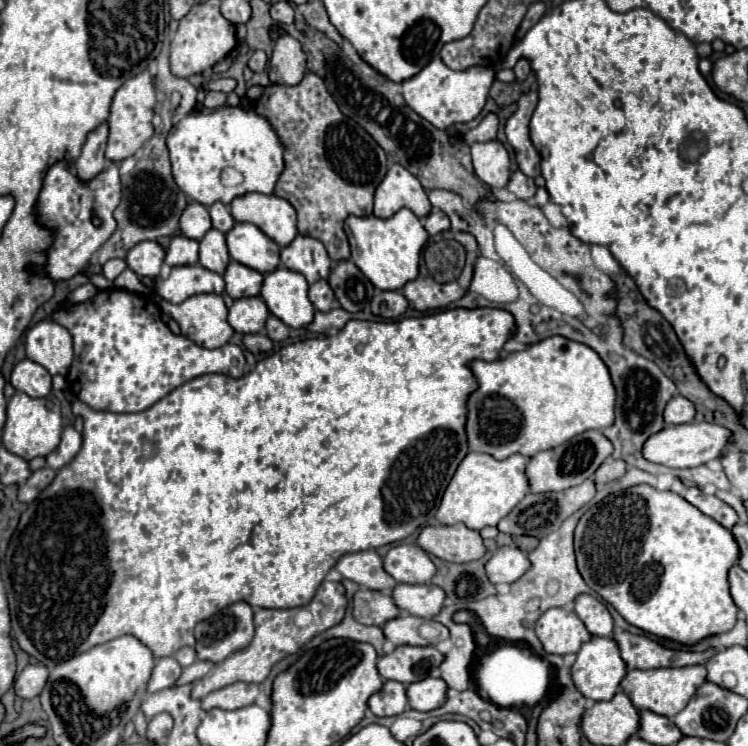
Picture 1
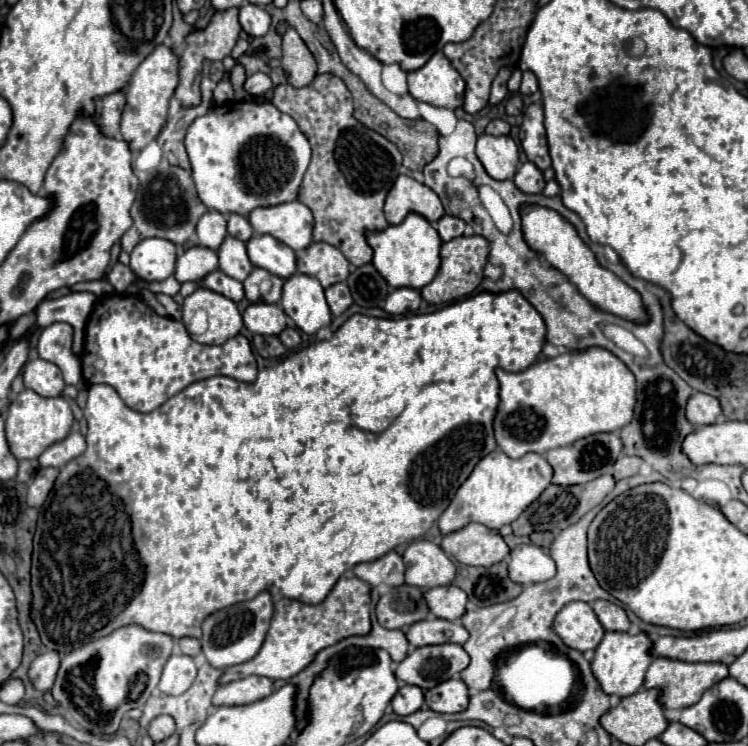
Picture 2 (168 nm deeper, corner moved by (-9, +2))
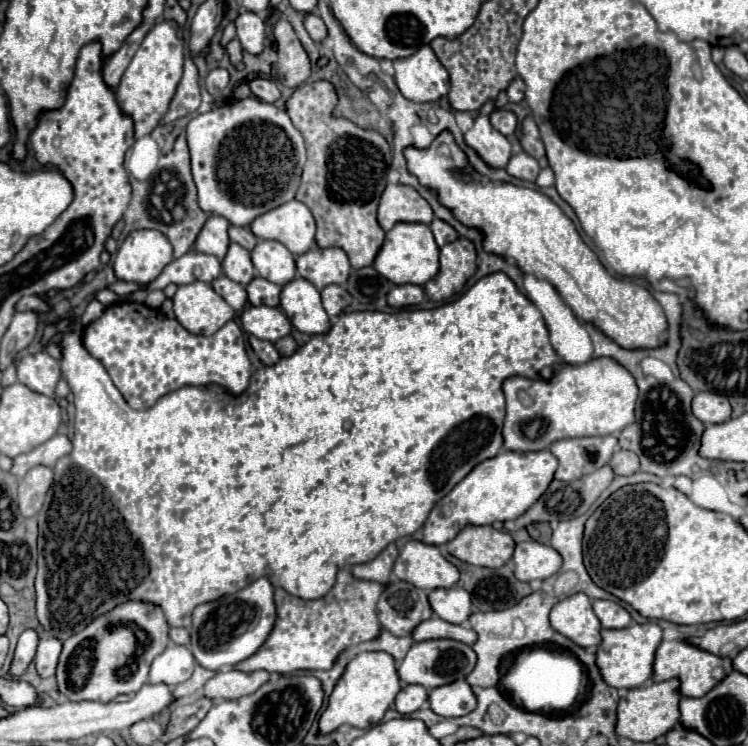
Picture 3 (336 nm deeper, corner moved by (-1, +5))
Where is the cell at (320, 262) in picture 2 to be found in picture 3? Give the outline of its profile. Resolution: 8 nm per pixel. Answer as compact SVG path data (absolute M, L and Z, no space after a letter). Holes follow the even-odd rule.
M312 246L308 252L296 256L296 270L302 278L322 290L328 284L346 284L352 266L342 248Z

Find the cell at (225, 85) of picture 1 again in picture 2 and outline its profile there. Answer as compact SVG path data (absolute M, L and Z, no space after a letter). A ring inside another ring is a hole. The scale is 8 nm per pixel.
M254 73L254 75L248 77L246 83L244 83L244 89L246 89L248 93L256 95L256 97L264 95L264 93L270 91L272 87L274 87L274 85L272 85L272 81L270 81L270 77L268 77L266 73Z

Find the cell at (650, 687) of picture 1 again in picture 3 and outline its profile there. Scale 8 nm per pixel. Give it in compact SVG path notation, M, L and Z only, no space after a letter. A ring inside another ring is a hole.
M674 640L674 642L662 642L656 650L656 658L654 658L654 672L652 672L652 680L654 682L662 682L662 680L670 680L670 678L678 678L680 680L680 688L678 692L682 696L692 696L698 698L702 694L706 694L708 690L712 690L726 674L732 672L732 662L730 658L720 658L714 656L710 652L698 650L690 644L686 644L684 640Z

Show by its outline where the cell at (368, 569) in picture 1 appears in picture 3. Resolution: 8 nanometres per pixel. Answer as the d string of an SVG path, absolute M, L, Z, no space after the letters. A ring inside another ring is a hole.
M388 544L374 560L370 560L366 564L352 566L352 574L358 580L374 580L374 582L386 584L390 580L396 558L398 558L396 544Z

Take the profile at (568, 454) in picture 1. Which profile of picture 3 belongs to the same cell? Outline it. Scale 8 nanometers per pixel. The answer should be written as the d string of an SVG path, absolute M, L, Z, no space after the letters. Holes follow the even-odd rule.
M586 436L586 438L568 438L558 440L550 446L550 452L558 458L556 480L570 482L592 474L594 470L606 466L618 448L616 436Z

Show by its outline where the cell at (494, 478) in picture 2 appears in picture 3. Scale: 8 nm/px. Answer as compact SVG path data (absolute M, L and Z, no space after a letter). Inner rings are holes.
M500 450L494 458L488 458L472 468L472 472L462 478L450 494L446 494L430 512L424 524L426 544L446 544L450 542L466 524L484 526L494 522L514 520L524 514L544 492L554 478L558 460L550 450L538 452L508 452Z

